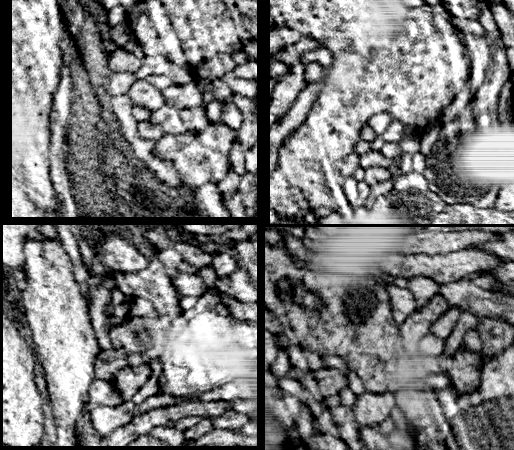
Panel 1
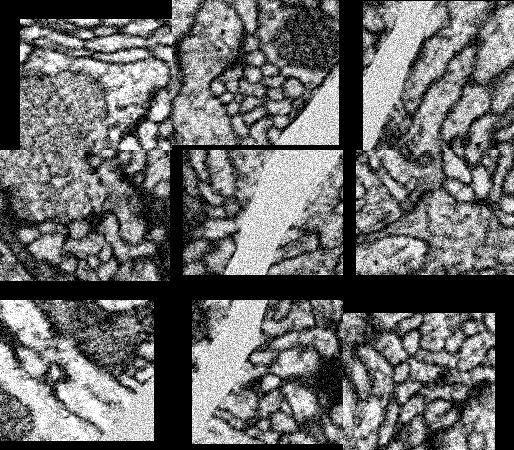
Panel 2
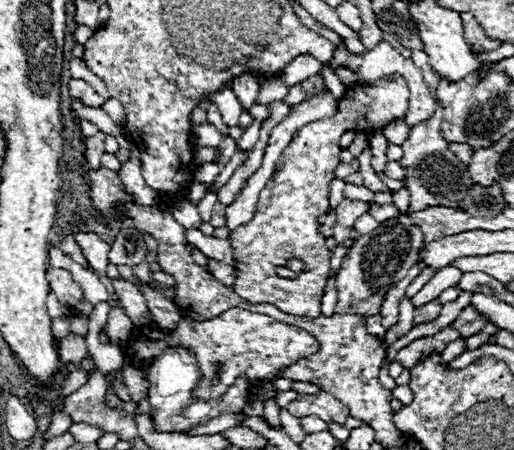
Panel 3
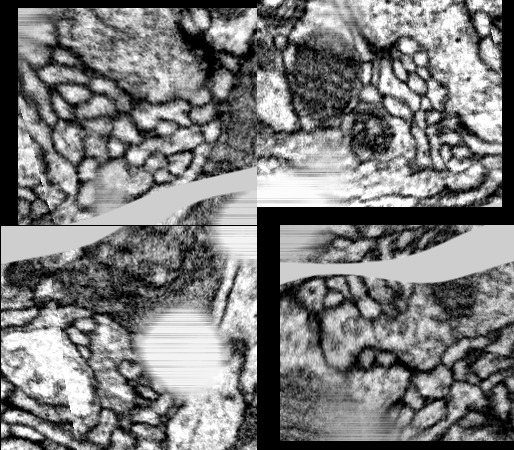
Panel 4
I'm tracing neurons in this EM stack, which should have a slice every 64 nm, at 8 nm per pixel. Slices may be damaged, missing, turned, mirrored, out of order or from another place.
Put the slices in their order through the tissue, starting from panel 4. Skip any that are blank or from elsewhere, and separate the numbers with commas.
4, 1, 2, 3

